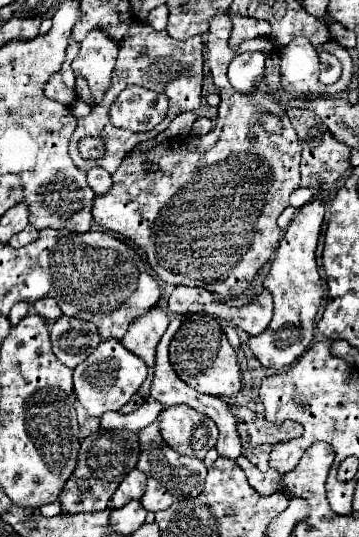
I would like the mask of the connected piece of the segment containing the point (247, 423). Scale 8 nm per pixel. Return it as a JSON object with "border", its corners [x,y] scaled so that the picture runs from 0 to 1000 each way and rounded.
{"border":[[[638,754],[660,780],[660,806],[677,825],[677,851],[699,855],[727,877],[749,873],[749,844],[772,821],[805,821],[844,810],[838,790],[791,784],[788,791],[755,791],[727,769],[705,769],[688,758]]]}

